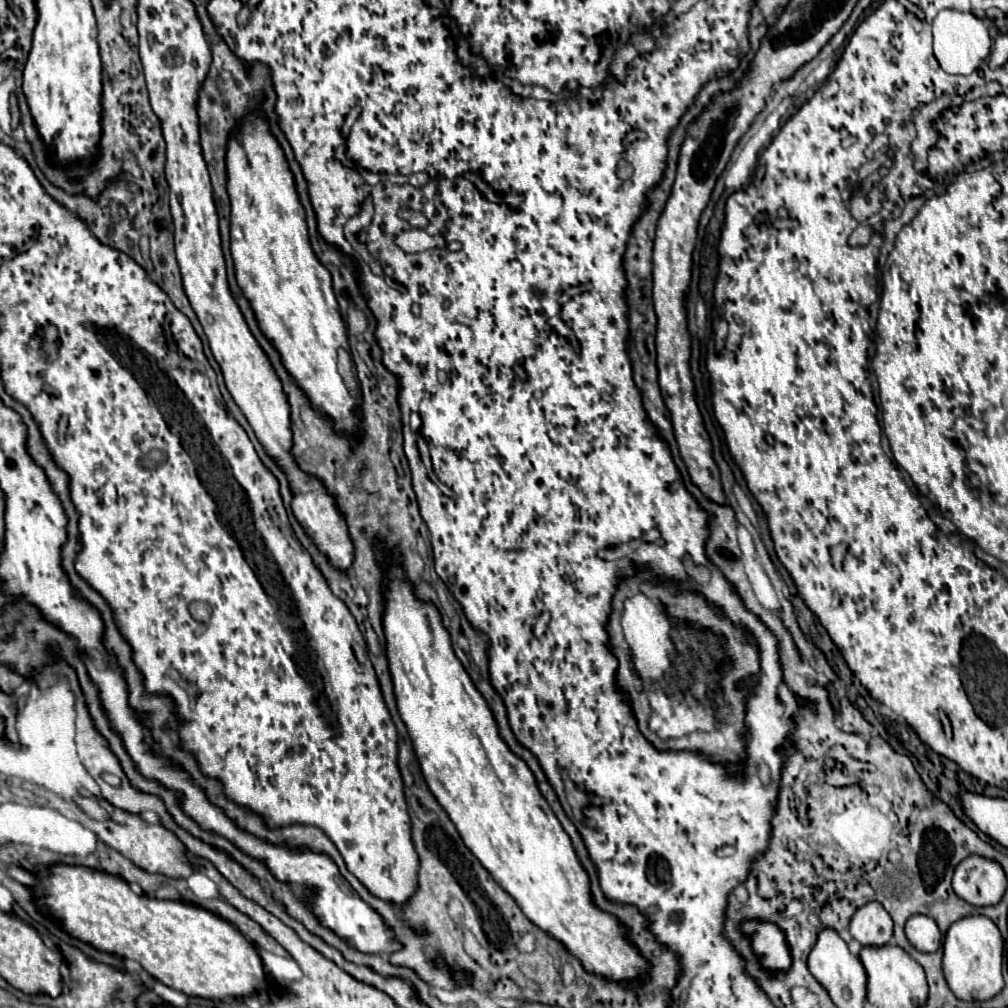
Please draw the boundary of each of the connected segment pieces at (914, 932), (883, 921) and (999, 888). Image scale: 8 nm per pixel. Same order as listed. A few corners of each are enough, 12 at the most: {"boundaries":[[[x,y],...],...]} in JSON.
{"boundaries":[[[912,916],[906,936],[918,952],[936,952],[942,934],[930,916]],[[878,902],[852,916],[850,934],[862,946],[892,940],[892,918]],[[970,856],[952,888],[972,906],[994,906],[1006,892],[998,862]]]}

